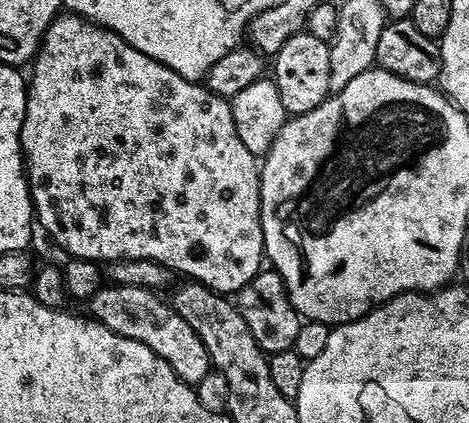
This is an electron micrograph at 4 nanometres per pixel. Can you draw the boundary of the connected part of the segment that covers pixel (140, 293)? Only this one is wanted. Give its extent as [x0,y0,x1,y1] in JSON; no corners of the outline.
[88,286,212,386]

